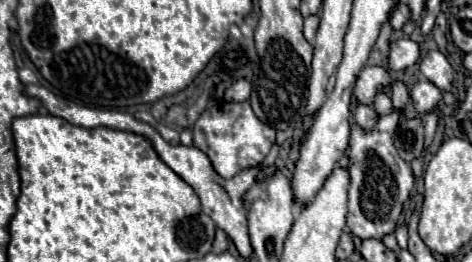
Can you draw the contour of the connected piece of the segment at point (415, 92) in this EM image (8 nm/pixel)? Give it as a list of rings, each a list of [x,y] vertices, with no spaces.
[[[423,79],[413,85],[411,99],[413,99],[415,109],[423,115],[423,113],[429,113],[441,101],[441,91],[431,81]]]

